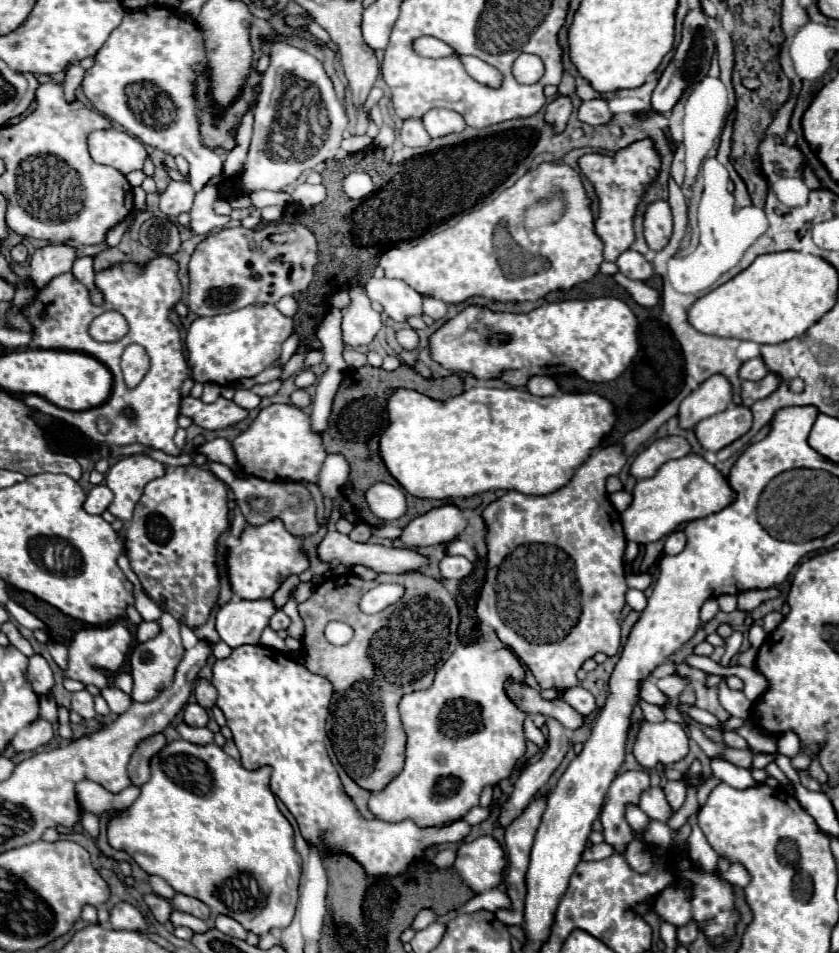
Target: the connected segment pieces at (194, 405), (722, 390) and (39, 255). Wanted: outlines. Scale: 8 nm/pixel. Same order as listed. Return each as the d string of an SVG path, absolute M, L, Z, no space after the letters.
M187 396L181 402L181 414L193 418L197 426L207 430L223 430L249 416L245 408L237 406L233 400L227 400L223 396L219 396L213 404L205 404L193 396Z
M713 374L695 392L691 392L679 406L681 428L693 428L703 418L725 410L733 402L733 386L727 376Z
M71 242L37 248L31 256L29 278L35 282L37 290L41 290L51 278L69 272L75 260L77 260L77 248Z

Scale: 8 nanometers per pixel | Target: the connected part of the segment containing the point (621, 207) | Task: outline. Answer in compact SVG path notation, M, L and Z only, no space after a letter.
M643 138L617 150L615 154L591 152L591 154L583 154L577 162L581 174L593 184L599 200L599 216L595 218L593 226L595 226L595 234L601 238L605 246L603 256L607 262L617 262L617 256L629 250L635 240L633 218L643 194L659 176L661 154L657 152L655 142L651 138Z

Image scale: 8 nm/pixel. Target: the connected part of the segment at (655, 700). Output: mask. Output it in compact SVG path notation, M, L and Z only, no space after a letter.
M645 680L643 684L641 684L641 698L645 700L645 702L649 702L649 704L655 704L655 706L659 706L659 708L663 708L663 706L667 706L667 702L669 702L669 698L657 688L657 684L655 684L655 680Z

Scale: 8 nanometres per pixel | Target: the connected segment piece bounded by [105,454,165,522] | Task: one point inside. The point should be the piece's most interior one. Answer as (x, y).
(128, 477)

